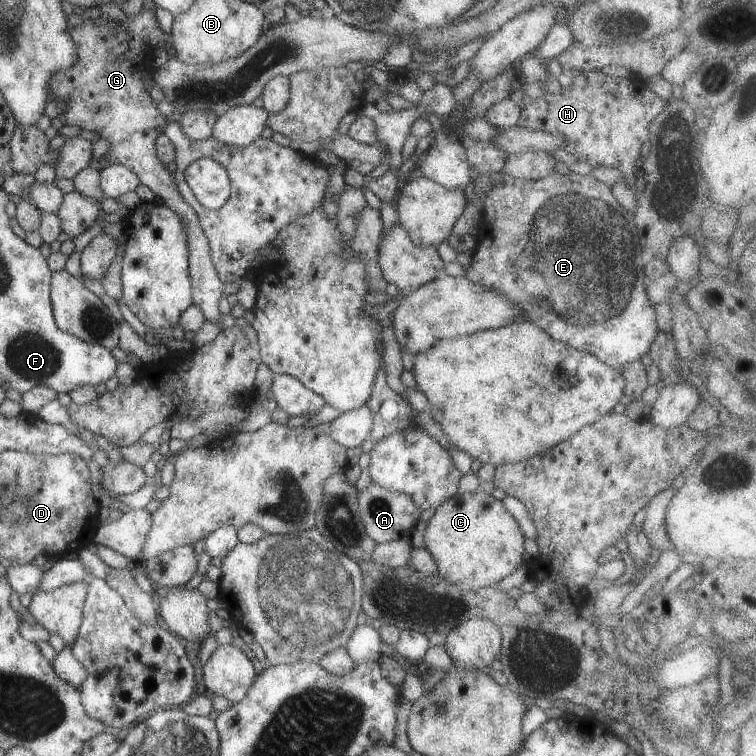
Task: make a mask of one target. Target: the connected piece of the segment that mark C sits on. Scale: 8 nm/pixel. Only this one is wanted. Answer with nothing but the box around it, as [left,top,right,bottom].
[425,490,524,590]

